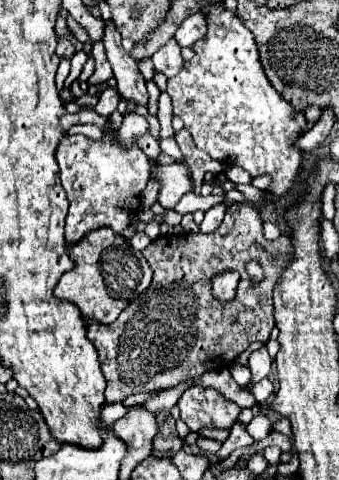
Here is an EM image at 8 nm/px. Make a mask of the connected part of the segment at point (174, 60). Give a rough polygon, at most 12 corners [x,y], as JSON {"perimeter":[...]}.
{"perimeter":[[170,39],[152,55],[154,69],[174,77],[182,69],[180,47]]}

